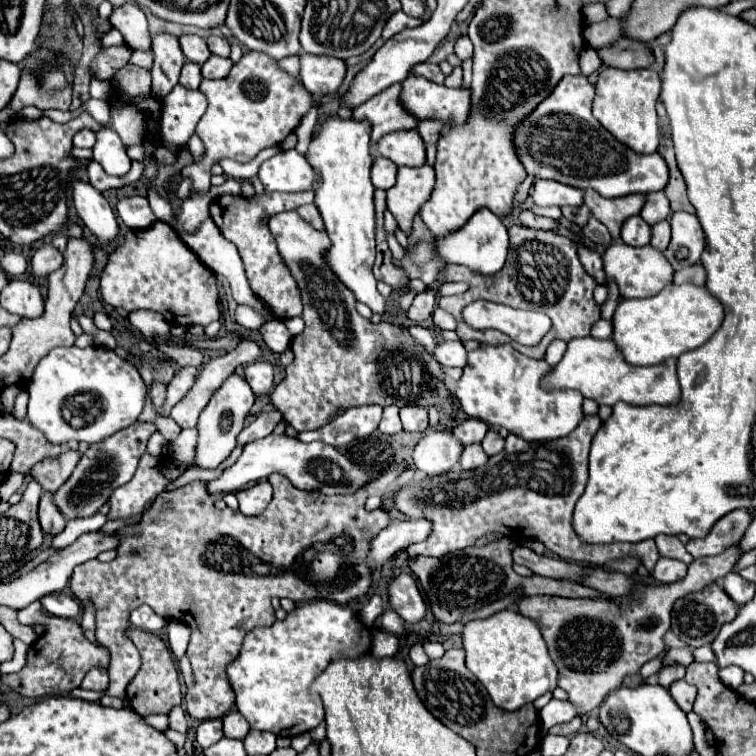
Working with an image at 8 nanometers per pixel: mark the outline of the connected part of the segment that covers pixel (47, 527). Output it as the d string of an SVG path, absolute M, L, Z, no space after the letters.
M43 492L41 502L39 502L39 522L43 532L49 534L59 534L65 528L65 518L63 514L59 514L59 508L55 506L53 500L53 492Z

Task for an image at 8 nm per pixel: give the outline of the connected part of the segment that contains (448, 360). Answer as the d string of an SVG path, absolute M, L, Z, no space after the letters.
M443 340L435 346L435 358L443 366L459 366L463 368L467 362L467 350L461 340Z

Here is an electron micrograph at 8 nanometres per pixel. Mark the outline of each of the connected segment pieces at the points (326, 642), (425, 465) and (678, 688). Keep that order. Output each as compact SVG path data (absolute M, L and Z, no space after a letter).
M313 600L299 604L293 612L287 614L285 620L277 620L273 626L267 628L255 628L245 636L243 648L239 656L227 666L229 682L237 696L237 710L247 718L251 728L255 730L269 730L277 736L297 736L301 732L309 732L315 726L319 726L325 718L323 704L317 694L311 692L311 682L325 670L325 666L337 658L357 658L363 652L371 650L371 632L365 628L365 648L363 648L363 624L361 620L347 608L329 600Z
M431 430L415 446L413 460L419 470L429 476L439 476L451 472L461 458L463 444L445 430Z
M679 680L679 682L673 682L673 684L671 684L669 692L671 692L673 700L679 704L679 708L681 708L683 712L691 712L693 702L695 702L695 696L697 696L695 686L687 684L685 680Z

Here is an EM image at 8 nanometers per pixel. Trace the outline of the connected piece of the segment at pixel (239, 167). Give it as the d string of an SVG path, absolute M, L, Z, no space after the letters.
M279 145L262 150L251 162L241 164L231 159L223 159L220 166L223 168L224 174L236 178L238 180L250 179L258 173L261 164L280 152L282 149Z

